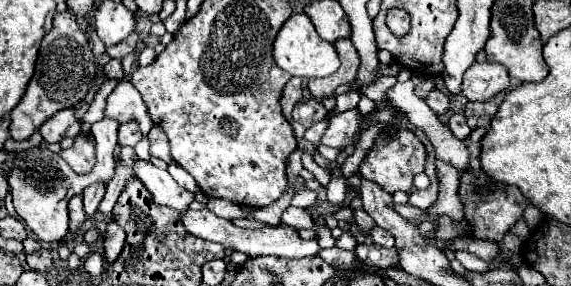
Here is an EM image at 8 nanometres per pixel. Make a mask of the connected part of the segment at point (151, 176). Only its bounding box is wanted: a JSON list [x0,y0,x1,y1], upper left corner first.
[135,159,195,211]

